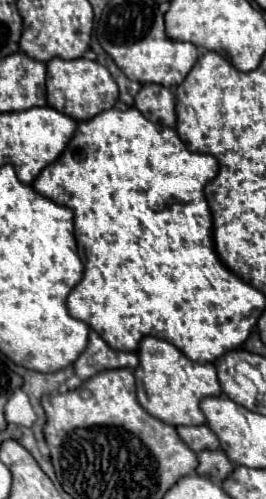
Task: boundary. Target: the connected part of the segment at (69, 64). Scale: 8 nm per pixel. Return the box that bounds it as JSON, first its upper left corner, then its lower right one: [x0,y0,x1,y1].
[47,57,119,121]

